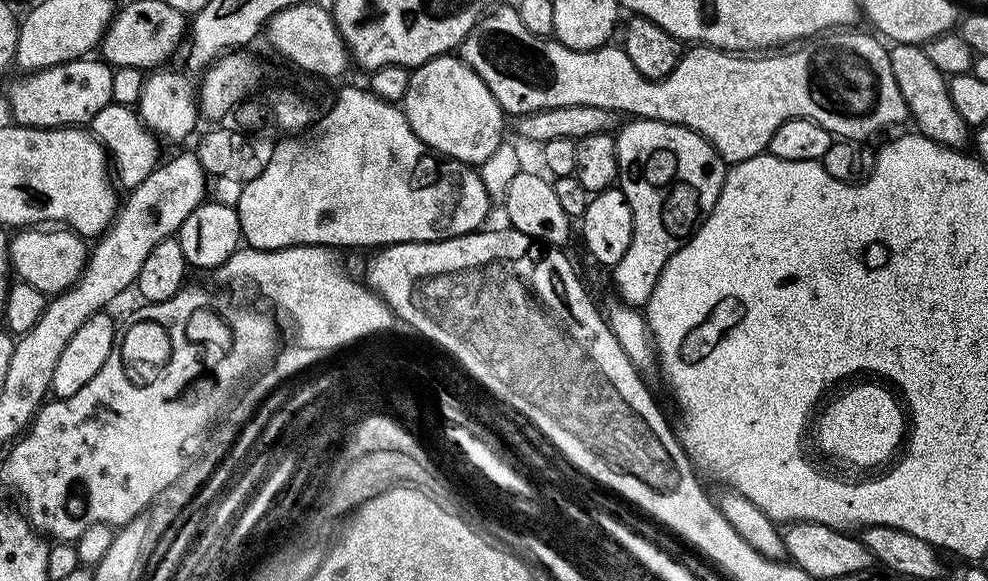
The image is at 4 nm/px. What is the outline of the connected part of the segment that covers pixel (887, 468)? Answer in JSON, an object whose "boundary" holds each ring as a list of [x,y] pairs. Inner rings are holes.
{"boundary":[[[854,370],[844,371],[835,379],[826,378],[818,402],[809,407],[800,421],[800,449],[812,471],[826,482],[846,483],[849,489],[854,485],[879,485],[901,466],[901,460],[908,460],[910,442],[908,426],[910,416],[902,410],[904,392],[882,376],[880,382],[862,380]],[[856,464],[856,476],[851,477]]]}

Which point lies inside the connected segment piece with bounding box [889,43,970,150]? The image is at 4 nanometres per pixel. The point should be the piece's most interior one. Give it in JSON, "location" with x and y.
{"location":[925,88]}

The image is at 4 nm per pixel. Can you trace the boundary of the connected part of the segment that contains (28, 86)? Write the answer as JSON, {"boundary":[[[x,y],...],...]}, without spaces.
{"boundary":[[[100,58],[68,60],[41,72],[21,75],[8,88],[8,104],[17,125],[25,128],[67,128],[84,126],[92,121],[102,106],[112,103],[114,82],[111,64]]]}

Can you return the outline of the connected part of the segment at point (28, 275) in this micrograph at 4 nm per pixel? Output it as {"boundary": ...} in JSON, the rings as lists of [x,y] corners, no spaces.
{"boundary":[[[33,226],[11,237],[8,246],[11,267],[21,281],[45,294],[64,292],[79,280],[88,263],[89,245],[75,232],[63,226]]]}

